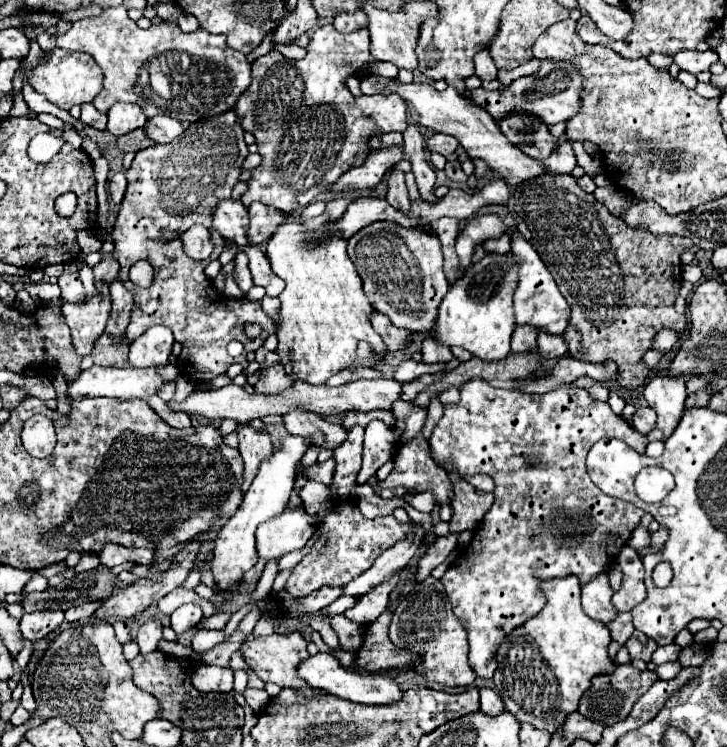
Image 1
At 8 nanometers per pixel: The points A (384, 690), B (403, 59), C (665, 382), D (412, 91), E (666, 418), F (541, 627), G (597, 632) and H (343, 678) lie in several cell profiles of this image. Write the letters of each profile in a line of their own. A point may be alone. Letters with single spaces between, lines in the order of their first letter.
A H
B
C E
D
F G

